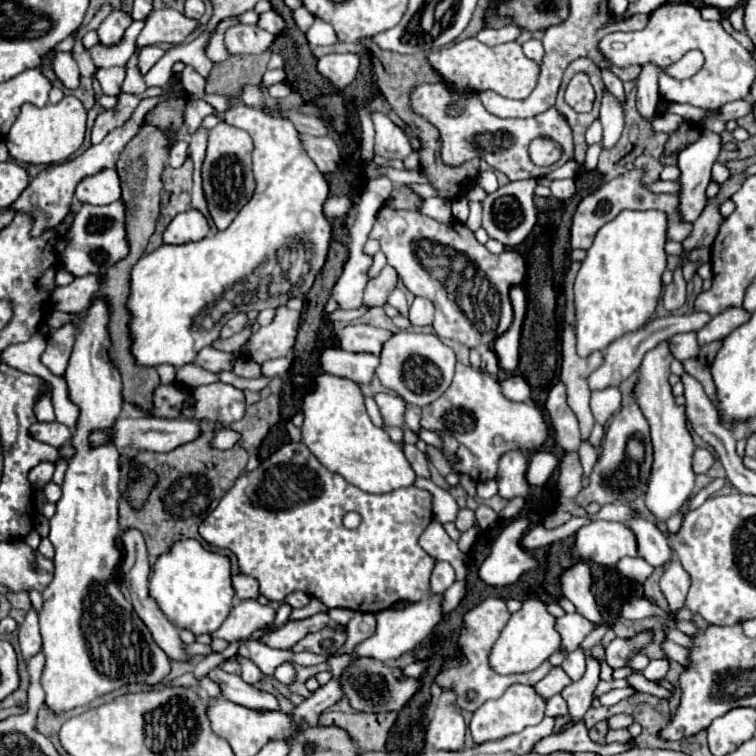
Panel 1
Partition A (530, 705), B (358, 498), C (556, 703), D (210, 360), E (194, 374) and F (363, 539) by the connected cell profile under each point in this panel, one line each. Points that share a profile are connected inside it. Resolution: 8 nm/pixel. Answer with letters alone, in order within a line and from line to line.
A
B F
C
D
E

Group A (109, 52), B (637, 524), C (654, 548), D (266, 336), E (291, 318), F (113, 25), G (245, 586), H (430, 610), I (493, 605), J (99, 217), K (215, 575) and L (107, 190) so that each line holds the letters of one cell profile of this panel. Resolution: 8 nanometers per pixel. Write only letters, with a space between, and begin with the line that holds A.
A
B C
D E
F
G
H
I
J
K
L

